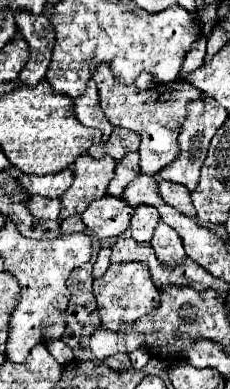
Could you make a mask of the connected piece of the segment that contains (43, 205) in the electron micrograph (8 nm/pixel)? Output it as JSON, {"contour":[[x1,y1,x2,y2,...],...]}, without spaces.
{"contour":[[32,196,26,202,30,214,44,218,44,220,56,220,60,212,60,200,58,198,42,198,42,196]]}

